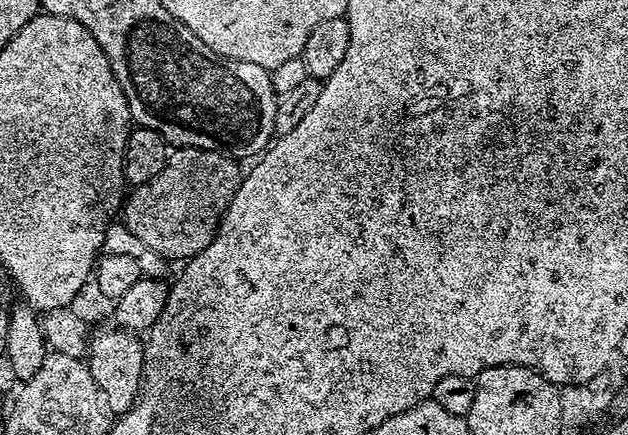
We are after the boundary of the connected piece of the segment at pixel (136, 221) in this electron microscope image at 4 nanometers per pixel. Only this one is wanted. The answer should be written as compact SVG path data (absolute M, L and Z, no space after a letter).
M190 150L183 158L174 158L159 169L158 175L143 186L135 186L129 191L130 199L122 210L122 218L126 221L126 230L146 250L159 254L162 258L195 258L200 251L214 238L218 224L226 206L232 200L240 181L240 170L233 161L217 154L207 154L204 150Z

